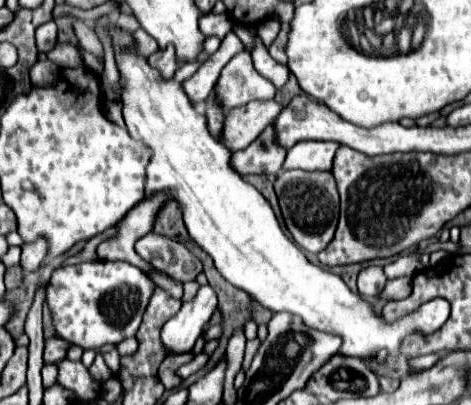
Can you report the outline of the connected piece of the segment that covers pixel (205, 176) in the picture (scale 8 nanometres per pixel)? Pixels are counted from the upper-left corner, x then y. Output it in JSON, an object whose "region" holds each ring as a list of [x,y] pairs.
{"region":[[[115,26],[109,34],[113,38],[119,72],[125,78],[121,100],[127,130],[151,150],[144,199],[157,192],[169,192],[183,210],[183,222],[189,236],[213,258],[217,272],[235,288],[245,290],[263,308],[271,312],[289,312],[301,318],[307,328],[341,336],[341,356],[353,356],[365,362],[379,350],[385,350],[387,360],[373,366],[377,376],[403,380],[405,376],[415,374],[409,366],[409,358],[401,352],[403,340],[411,334],[429,336],[439,330],[449,318],[449,302],[433,298],[411,314],[395,322],[385,322],[381,314],[375,314],[373,306],[351,292],[337,274],[311,264],[299,246],[283,234],[275,212],[263,194],[233,170],[229,148],[211,136],[207,118],[201,116],[185,92],[181,92],[181,80],[193,76],[197,64],[179,68],[173,80],[161,80],[161,74],[149,68],[145,58],[133,52],[121,52],[125,46],[133,44],[131,34],[119,32]]]}

